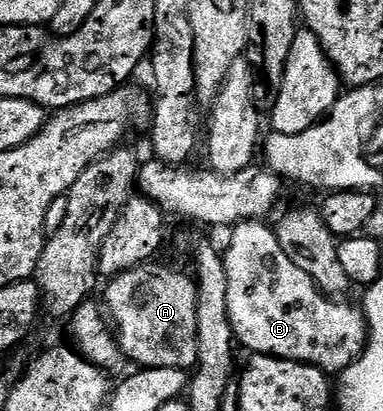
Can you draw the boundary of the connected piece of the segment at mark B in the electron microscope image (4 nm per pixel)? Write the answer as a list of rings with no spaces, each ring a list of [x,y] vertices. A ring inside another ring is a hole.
[[[264,220],[240,221],[232,226],[229,246],[223,249],[225,270],[227,271],[227,311],[231,319],[233,335],[241,345],[253,355],[282,357],[288,361],[302,361],[304,365],[315,365],[327,375],[339,375],[357,362],[367,344],[367,322],[360,308],[352,309],[344,305],[344,300],[334,299],[318,289],[307,275],[299,271],[295,263],[283,251],[276,232],[265,226]]]

